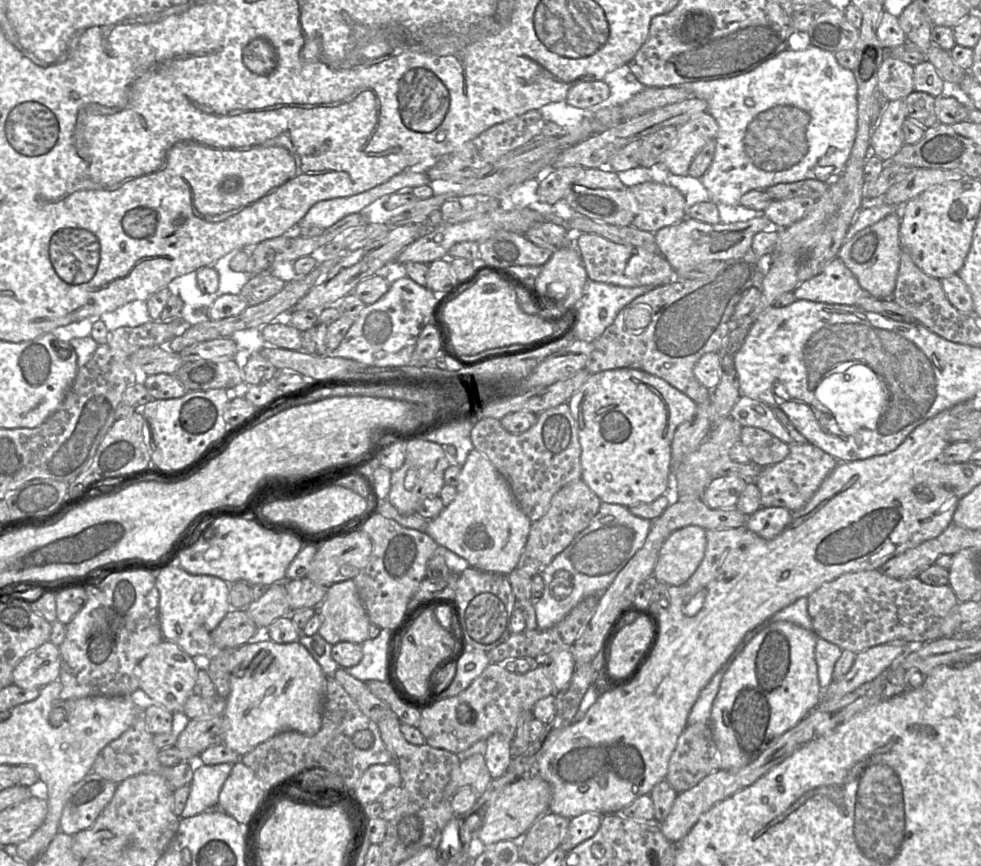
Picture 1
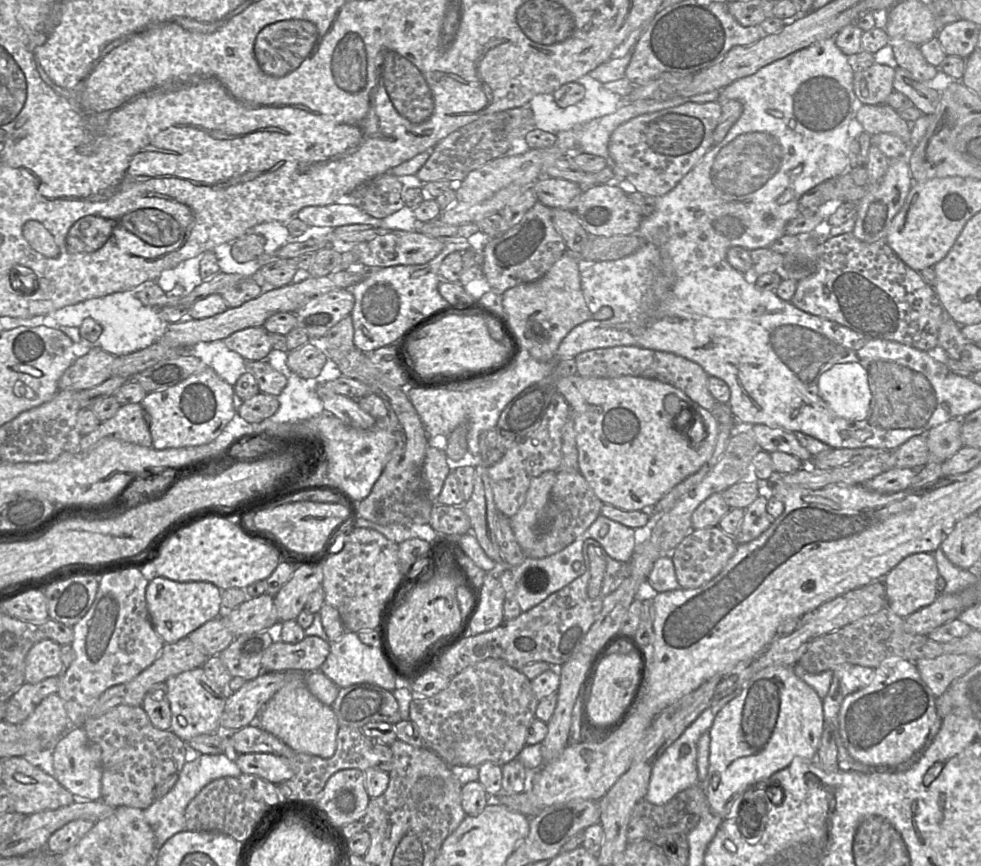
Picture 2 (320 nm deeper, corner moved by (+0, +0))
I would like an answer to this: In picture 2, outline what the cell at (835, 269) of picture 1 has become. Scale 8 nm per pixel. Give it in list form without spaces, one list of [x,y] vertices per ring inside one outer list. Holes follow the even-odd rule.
[[[852,232],[820,244],[816,272],[797,282],[790,302],[866,338],[895,341],[926,352],[938,345],[939,327],[947,317],[933,287],[902,261],[886,240],[865,243]]]

